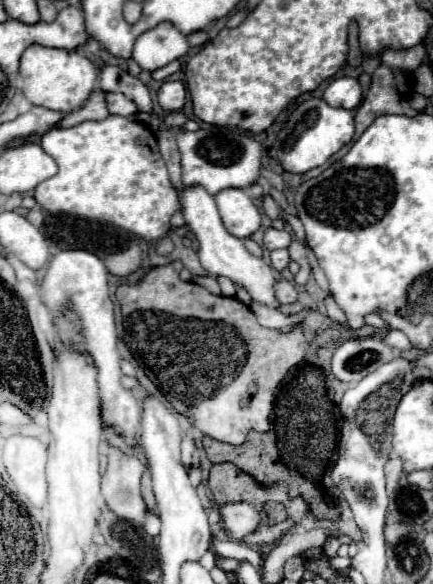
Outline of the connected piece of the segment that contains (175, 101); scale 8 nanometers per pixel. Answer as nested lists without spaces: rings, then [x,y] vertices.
[[[166,81],[158,91],[158,103],[164,111],[180,111],[184,107],[186,89],[180,81]]]

